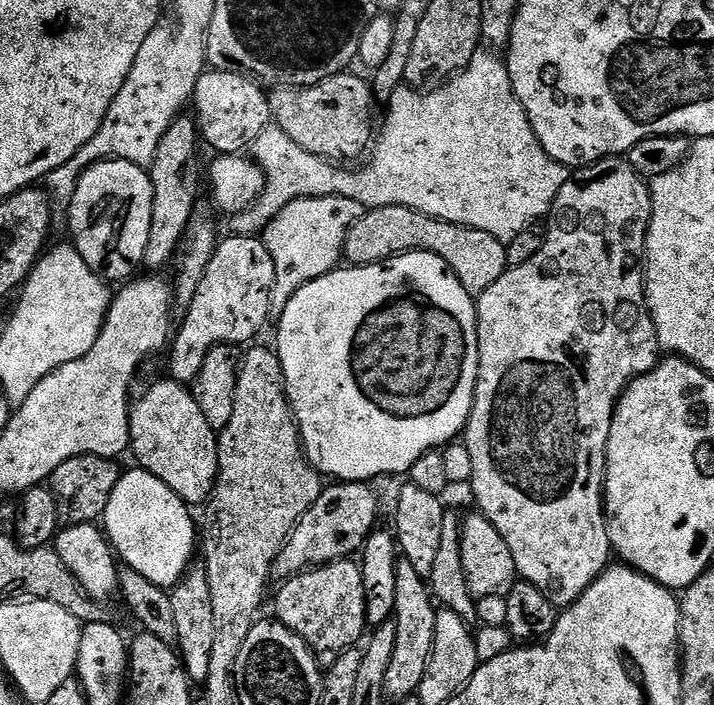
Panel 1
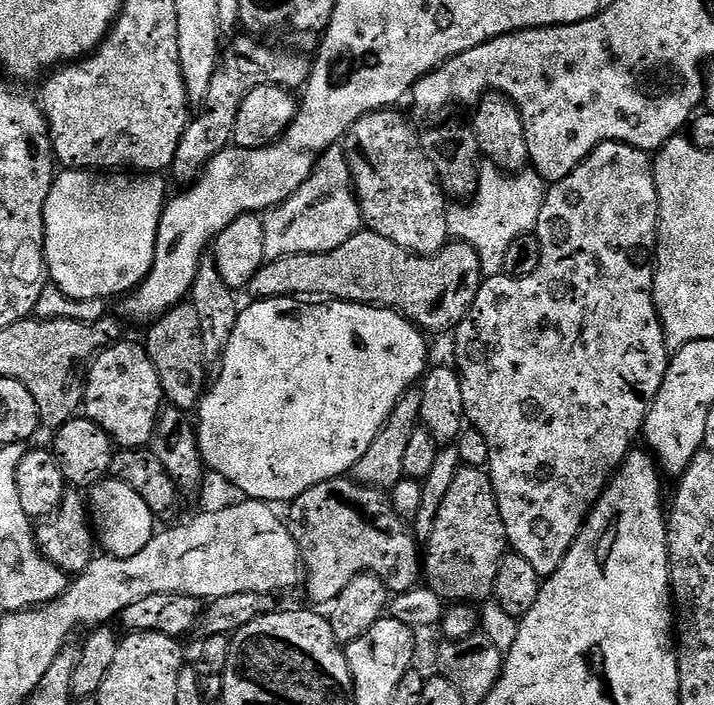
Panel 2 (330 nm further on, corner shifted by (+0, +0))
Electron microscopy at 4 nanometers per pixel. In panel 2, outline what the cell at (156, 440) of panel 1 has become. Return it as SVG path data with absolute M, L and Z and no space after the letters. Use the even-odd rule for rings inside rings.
M125 338L102 350L89 363L88 378L84 381L83 415L98 422L121 449L151 445L165 404L158 370L154 370L154 362L143 343L135 344L131 338Z

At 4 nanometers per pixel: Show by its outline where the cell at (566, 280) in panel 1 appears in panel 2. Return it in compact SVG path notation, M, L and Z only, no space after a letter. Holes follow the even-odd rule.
M609 142L599 144L581 164L566 178L547 189L544 205L536 223L535 236L542 246L542 262L538 270L529 276L490 276L480 285L476 301L462 323L454 329L456 336L456 361L461 384L465 417L471 427L477 428L490 446L487 473L492 478L498 510L506 526L506 538L515 555L526 558L530 566L542 578L547 578L562 566L570 546L584 529L584 523L592 513L592 505L600 501L609 480L633 451L632 444L643 433L644 423L652 403L662 390L670 359L670 349L664 337L664 324L652 297L654 261L656 259L656 230L660 227L660 199L656 179L652 173L653 161L649 153L628 144Z

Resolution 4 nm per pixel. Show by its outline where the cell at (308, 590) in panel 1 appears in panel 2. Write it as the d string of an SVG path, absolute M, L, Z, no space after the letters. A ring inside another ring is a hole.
M337 478L327 480L326 482L318 482L318 486L310 486L310 490L306 490L297 500L291 501L292 508L286 512L286 523L290 534L294 538L294 542L298 546L301 558L304 559L304 571L306 573L306 585L308 584L308 596L316 604L331 605L333 600L338 598L338 594L342 594L342 590L346 590L346 586L350 586L350 582L354 582L354 578L358 578L363 572L372 572L378 578L382 578L382 582L387 586L389 593L409 592L410 589L417 587L422 580L422 544L417 540L416 533L410 527L409 521L403 520L400 515L392 509L392 497L387 491L378 488L367 488L365 484L357 484L351 478Z

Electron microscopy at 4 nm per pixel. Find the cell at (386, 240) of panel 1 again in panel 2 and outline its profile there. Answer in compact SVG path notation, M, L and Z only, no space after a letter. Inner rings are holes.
M362 230L329 252L269 259L254 274L247 291L261 300L279 296L331 298L392 308L403 312L417 328L433 334L451 333L462 323L485 279L482 262L468 244L449 242L434 256L417 256L382 234Z

